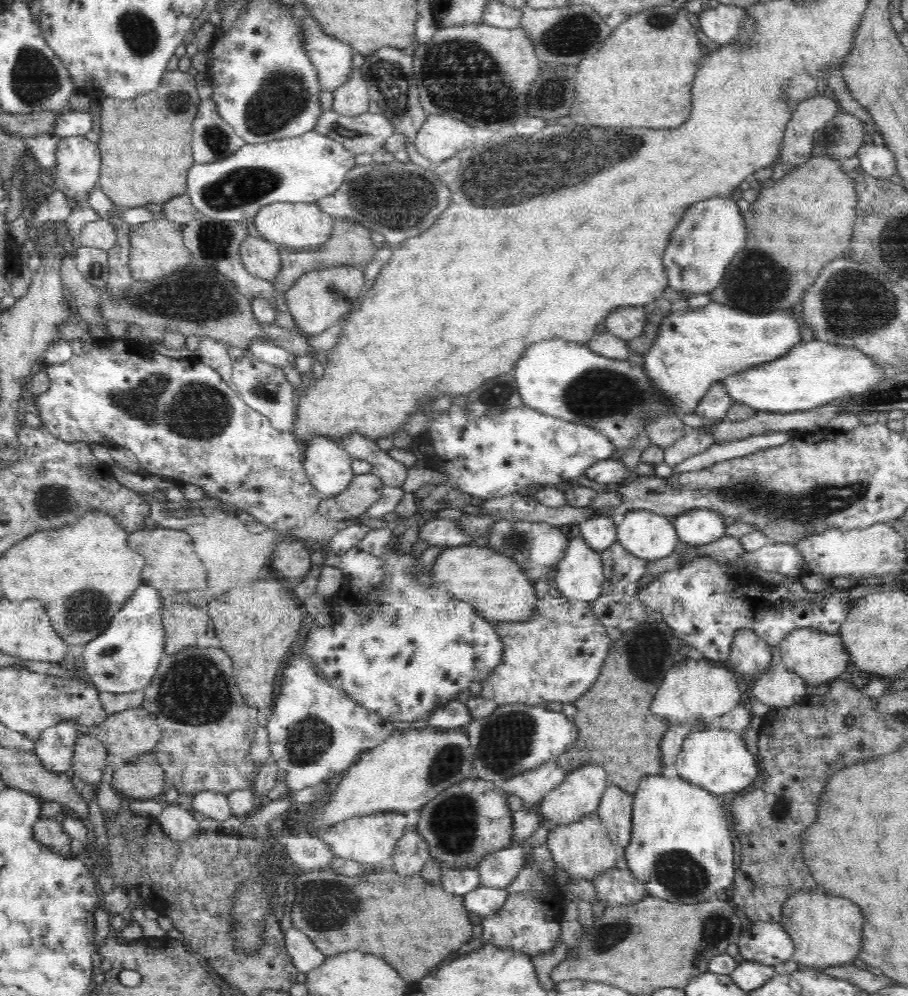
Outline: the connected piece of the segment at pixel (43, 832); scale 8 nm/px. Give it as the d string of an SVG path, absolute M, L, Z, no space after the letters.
M54 818L38 819L33 826L33 839L44 846L50 847L54 854L62 857L71 856L70 842L72 838L65 834L61 823Z

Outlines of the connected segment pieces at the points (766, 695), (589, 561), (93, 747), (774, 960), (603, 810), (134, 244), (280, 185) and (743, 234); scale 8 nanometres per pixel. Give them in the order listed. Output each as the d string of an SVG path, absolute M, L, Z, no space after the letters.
M791 671L764 672L751 682L752 696L771 709L790 707L807 697L807 683Z
M581 536L569 540L564 558L555 568L553 584L561 596L589 603L598 598L604 584L601 553L590 548Z
M89 732L80 735L75 742L71 769L86 784L96 787L102 779L104 770L110 760L107 748Z
M749 922L737 945L744 961L771 967L790 959L795 950L793 940L779 923Z
M610 785L597 806L596 813L617 847L623 848L630 842L633 802L634 796Z
M164 218L140 223L131 227L129 234L131 248L129 250L128 268L135 280L154 280L165 278L189 264L192 260L190 251L184 245L180 226Z
M315 130L310 132L305 132L300 136L281 138L278 140L272 140L272 142L262 143L262 144L248 144L245 143L242 148L239 148L230 154L228 158L224 160L218 160L218 162L212 162L207 164L194 164L188 172L188 197L192 201L192 206L196 208L198 213L202 216L207 216L208 218L216 219L219 221L246 221L246 218L252 218L254 215L258 214L262 208L275 204L275 203L317 203L318 200L325 198L326 196L332 195L338 187L342 186L344 183L344 178L355 168L355 156L353 152L346 150L339 142L324 136L323 134L318 134Z
M712 198L692 204L671 236L663 256L669 287L694 295L712 292L720 284L728 265L745 250L748 230L745 216L732 198Z

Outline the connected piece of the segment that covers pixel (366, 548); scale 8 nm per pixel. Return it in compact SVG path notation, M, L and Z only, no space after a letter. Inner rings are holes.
M392 527L386 529L370 529L368 534L366 534L354 548L350 548L350 550L348 550L346 554L342 554L342 556L336 556L331 550L327 549L327 557L324 560L324 564L342 570L342 573L344 573L344 582L337 594L331 600L326 600L326 603L331 607L331 624L326 627L314 626L306 638L306 644L302 652L309 658L312 658L315 664L318 664L318 666L316 666L317 670L321 672L321 676L323 676L329 684L332 684L332 686L338 688L338 690L344 690L348 696L352 696L352 699L356 700L356 702L360 702L367 710L376 712L378 716L384 720L413 723L420 720L429 720L430 714L436 711L436 708L446 706L447 702L456 699L458 694L462 692L462 690L470 688L473 682L481 683L486 680L486 678L494 672L494 668L498 667L498 664L502 662L504 647L502 647L502 643L500 643L498 633L495 631L492 621L482 618L477 610L473 610L470 604L463 600L454 599L449 592L442 592L440 589L432 588L431 578L429 577L430 566L426 566L425 569L422 569L417 574L415 579L412 579L417 559L411 556L411 550L401 550L401 544L399 544L401 537L395 539L391 528ZM392 542L399 544L399 546L395 549L390 549Z

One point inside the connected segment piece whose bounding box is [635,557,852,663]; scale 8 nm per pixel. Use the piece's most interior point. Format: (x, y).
(706, 603)

